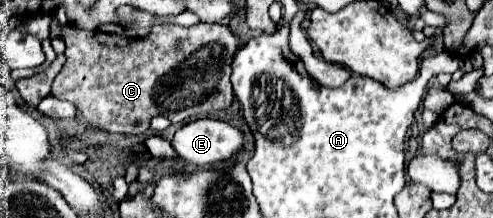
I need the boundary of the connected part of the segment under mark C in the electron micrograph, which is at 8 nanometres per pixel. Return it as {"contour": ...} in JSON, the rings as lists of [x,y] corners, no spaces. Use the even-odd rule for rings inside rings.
{"contour":[[[57,19],[51,21],[51,37],[65,39],[65,65],[59,75],[53,79],[51,95],[63,101],[71,101],[79,115],[95,129],[107,133],[125,133],[125,135],[141,135],[151,125],[151,103],[153,117],[165,115],[171,123],[189,121],[195,117],[205,117],[213,109],[229,109],[233,101],[231,89],[231,63],[239,49],[239,35],[229,25],[205,25],[197,23],[191,27],[179,25],[155,25],[149,35],[131,39],[125,35],[111,35],[103,31],[81,31],[73,27],[61,27]]]}

